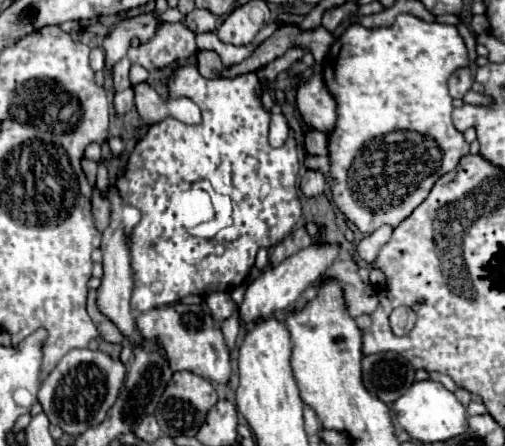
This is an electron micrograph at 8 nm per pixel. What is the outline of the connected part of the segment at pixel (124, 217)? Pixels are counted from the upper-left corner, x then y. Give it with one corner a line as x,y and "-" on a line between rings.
116,186
108,188
108,202
110,202
110,226
102,232
104,278
102,278
102,286
98,290
98,308
122,330
122,334
130,336
134,330
134,316
132,316
132,308
130,308
130,296
132,296
132,288
134,288
134,278
132,278
134,272
132,272
132,264
130,264
130,234
132,234
132,228
140,222
140,214
138,214
138,210
134,210
132,206
122,202

